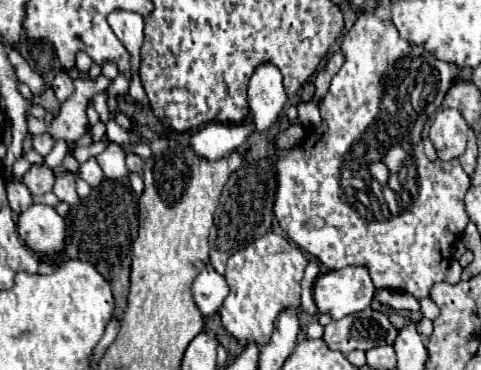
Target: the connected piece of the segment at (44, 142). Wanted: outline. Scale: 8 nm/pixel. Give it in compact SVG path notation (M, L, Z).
M49 134L34 135L32 138L33 148L43 157L49 154L55 144L55 139Z

